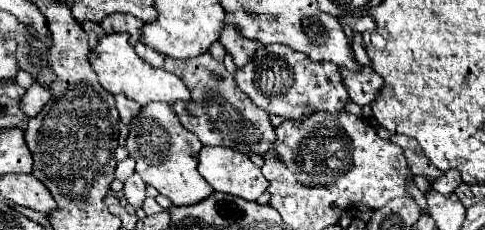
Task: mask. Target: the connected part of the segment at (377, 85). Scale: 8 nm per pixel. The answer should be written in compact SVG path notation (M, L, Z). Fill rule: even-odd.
M360 65L358 71L342 69L342 79L344 79L344 87L346 87L350 99L360 107L370 105L376 99L376 95L380 93L382 83L384 83L380 79L380 75L376 75L376 71L372 71L366 65Z

